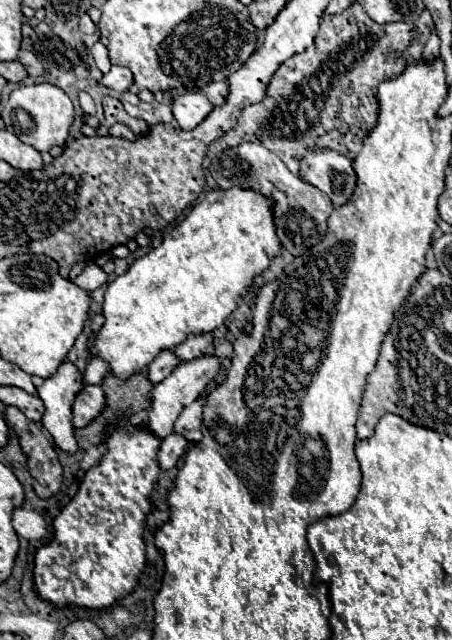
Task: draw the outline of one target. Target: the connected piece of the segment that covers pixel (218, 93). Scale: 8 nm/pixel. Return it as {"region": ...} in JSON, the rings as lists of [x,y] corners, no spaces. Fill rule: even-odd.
{"region":[[[216,81],[216,83],[208,83],[204,89],[206,97],[214,103],[214,105],[222,105],[226,95],[228,95],[228,83],[226,81]]]}

